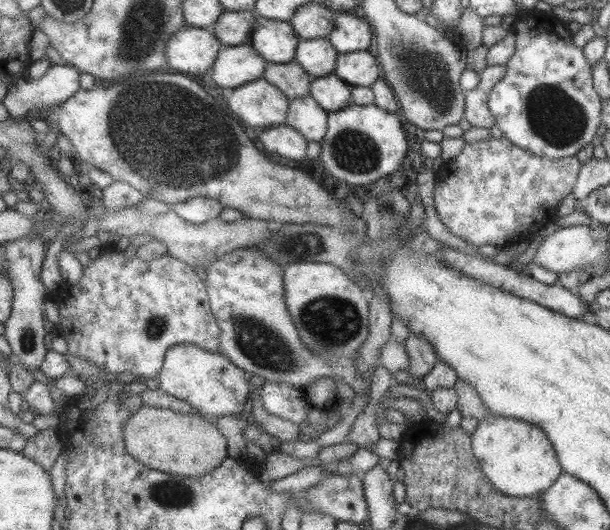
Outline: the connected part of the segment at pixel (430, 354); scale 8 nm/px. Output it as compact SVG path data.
M408 334L408 338L404 340L403 347L410 361L408 361L407 372L410 374L410 378L416 378L416 380L422 380L422 377L430 372L430 369L437 361L432 347L429 346L420 335Z

